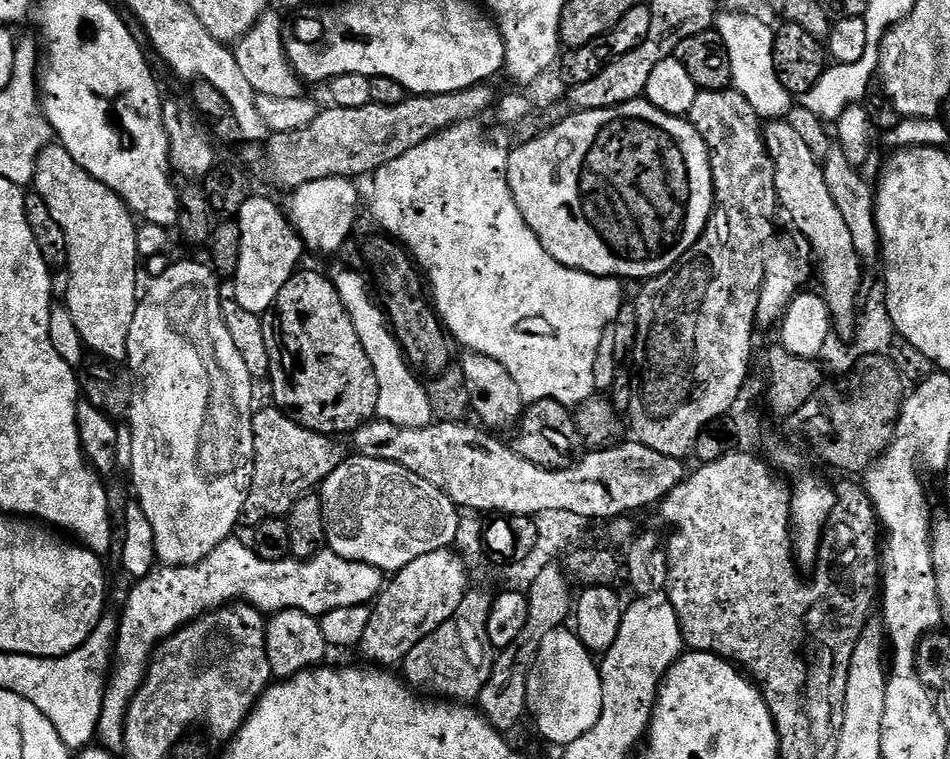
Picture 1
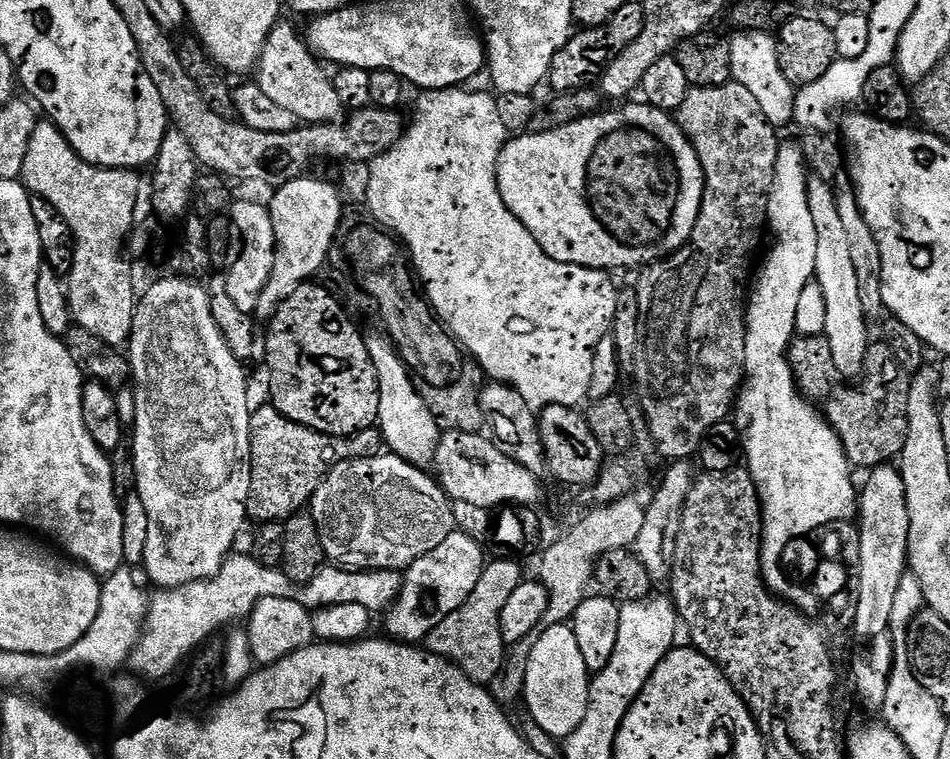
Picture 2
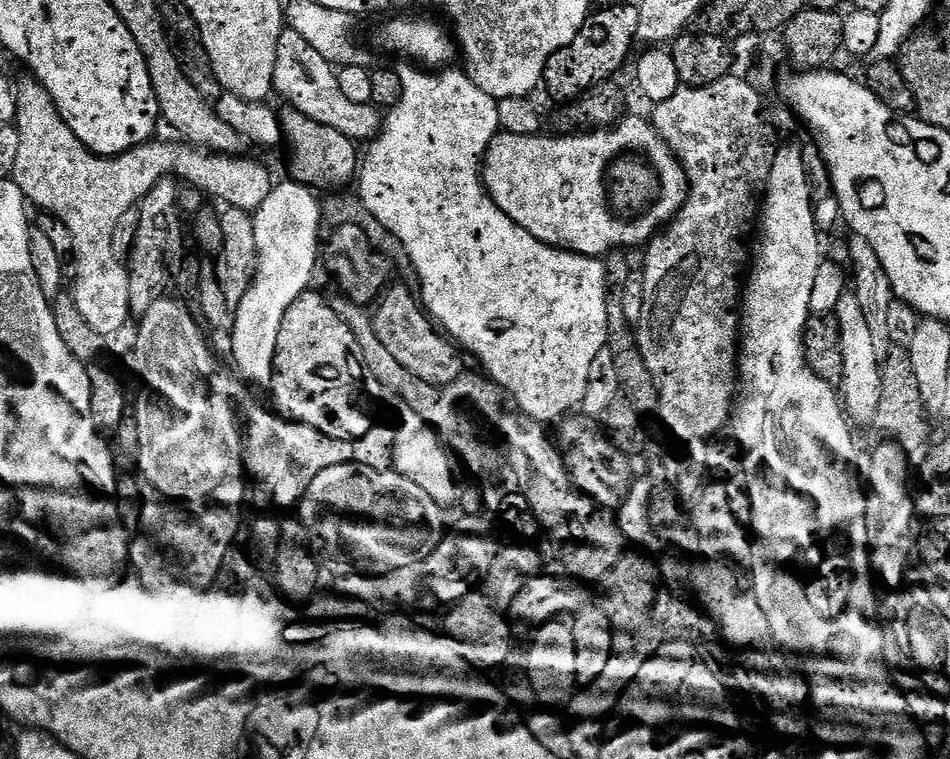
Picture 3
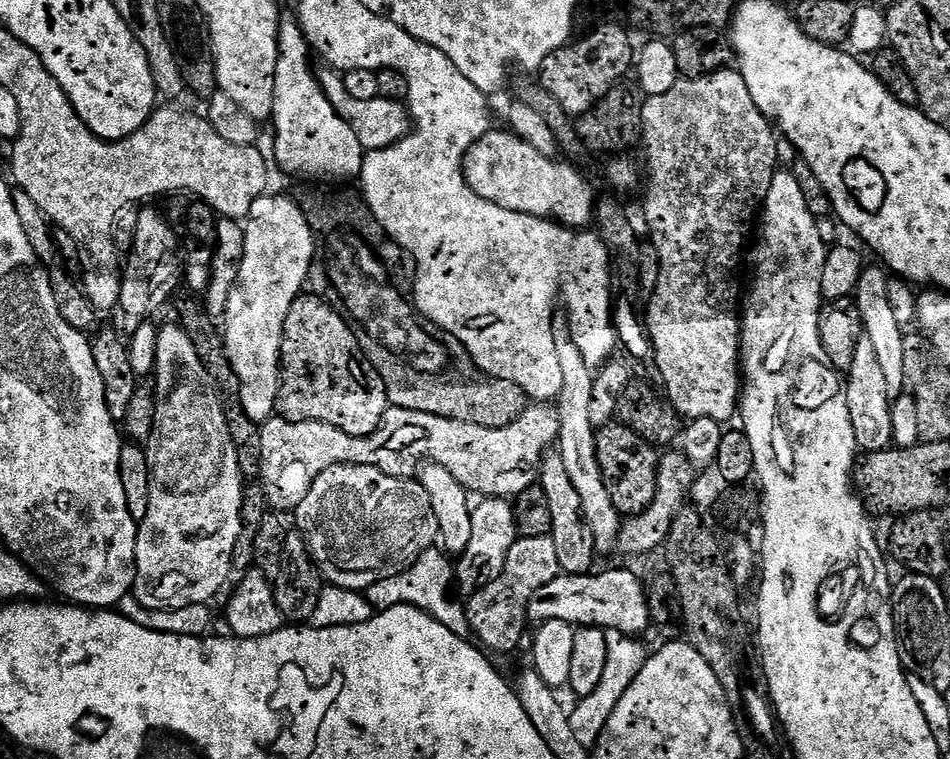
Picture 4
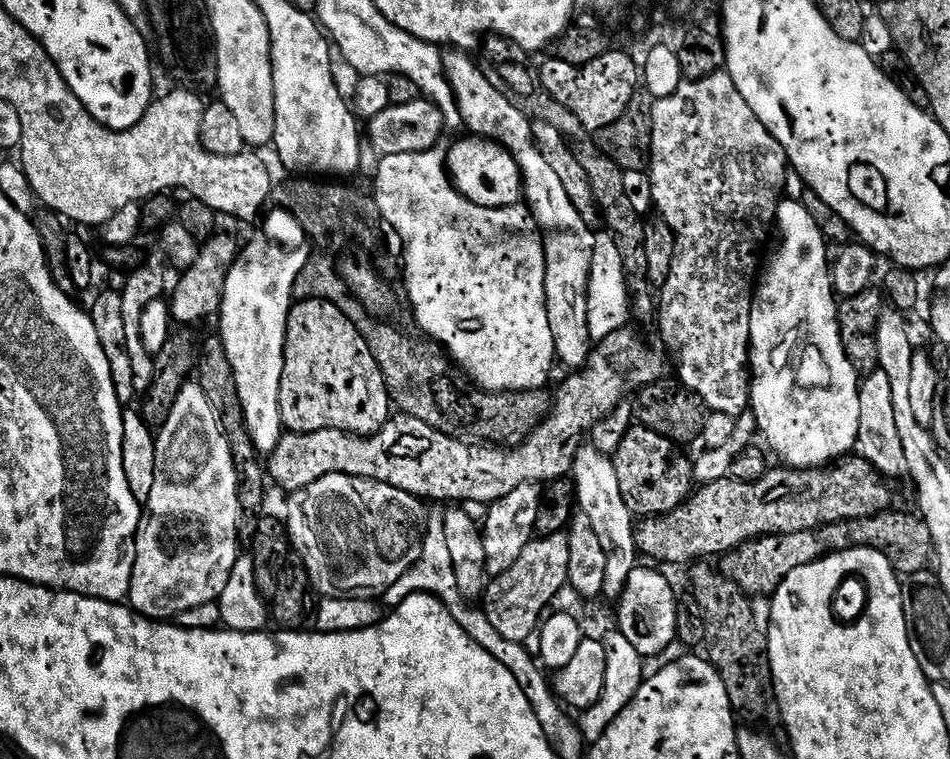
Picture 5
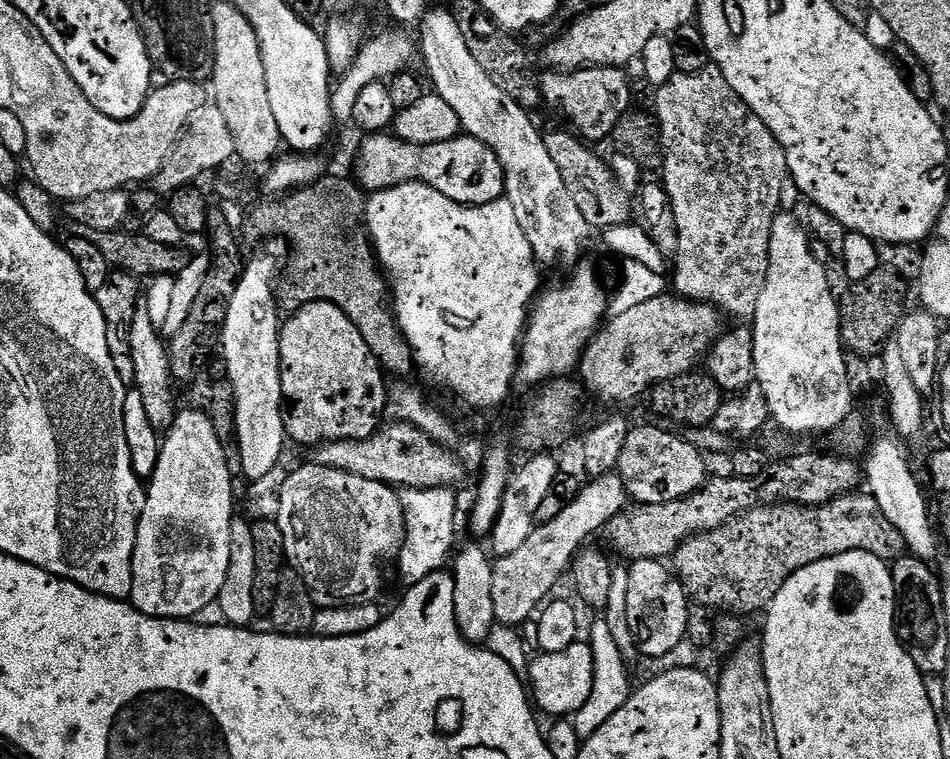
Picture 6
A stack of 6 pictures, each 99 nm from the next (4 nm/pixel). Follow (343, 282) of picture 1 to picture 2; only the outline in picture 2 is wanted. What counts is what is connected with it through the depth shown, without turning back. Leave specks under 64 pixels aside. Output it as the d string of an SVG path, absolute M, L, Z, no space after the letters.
M383 335L380 336L367 337L368 353L374 362L380 387L378 431L391 455L402 457L408 464L431 465L436 458L436 447L442 435L442 425L426 406L426 402L422 402L414 382L408 376L408 367L400 361L396 349Z

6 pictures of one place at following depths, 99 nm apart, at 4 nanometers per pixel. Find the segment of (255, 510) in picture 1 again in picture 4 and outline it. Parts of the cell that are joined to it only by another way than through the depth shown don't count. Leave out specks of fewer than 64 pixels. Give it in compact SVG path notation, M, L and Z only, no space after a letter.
M536 402L524 409L521 416L514 422L510 422L510 426L502 426L501 428L487 428L486 426L474 426L474 422L454 422L450 418L438 418L434 414L422 414L418 410L402 410L401 408L389 407L386 414L382 418L382 422L378 426L378 430L374 430L374 434L369 436L351 436L342 430L338 430L329 424L322 422L314 422L313 420L303 420L302 422L294 422L293 420L285 420L283 416L273 415L271 420L265 420L260 424L260 449L262 450L262 458L260 459L260 470L258 473L258 483L264 488L264 499L269 509L277 508L280 512L295 513L296 507L300 505L300 500L306 498L306 494L310 490L310 486L318 478L318 474L322 474L326 470L330 470L339 464L361 464L362 466L374 466L378 470L382 470L387 476L398 476L408 478L413 475L425 462L437 464L446 470L450 470L450 474L454 474L454 478L458 478L458 482L470 494L477 492L480 498L515 498L524 493L528 488L533 487L537 483L538 473L540 472L540 464L543 462L546 453L560 439L560 410L559 407L553 406L548 402Z

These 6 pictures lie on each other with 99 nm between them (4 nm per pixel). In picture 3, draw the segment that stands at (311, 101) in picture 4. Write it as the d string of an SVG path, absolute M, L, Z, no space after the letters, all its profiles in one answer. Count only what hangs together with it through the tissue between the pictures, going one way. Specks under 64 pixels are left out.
M288 110L280 116L280 125L284 128L286 148L292 151L292 176L297 184L305 184L307 188L321 190L344 190L348 183L355 181L358 176L357 145L346 134L338 134L330 126L316 122L303 116L298 111Z

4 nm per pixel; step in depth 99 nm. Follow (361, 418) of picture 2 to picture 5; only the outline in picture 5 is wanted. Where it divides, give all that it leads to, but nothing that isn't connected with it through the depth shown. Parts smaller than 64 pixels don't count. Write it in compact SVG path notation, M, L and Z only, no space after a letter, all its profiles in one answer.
M310 299L293 303L291 310L288 312L288 325L286 326L286 338L284 339L284 365L282 366L282 378L280 379L280 413L285 429L288 432L317 432L329 428L339 432L350 432L353 436L371 436L373 432L379 430L390 419L388 408L390 409L388 391L386 390L386 382L378 370L378 362L374 362L366 342L360 337L358 330L354 330L354 326L348 321L346 314L342 314L342 310L338 310L338 306L334 306L325 300Z

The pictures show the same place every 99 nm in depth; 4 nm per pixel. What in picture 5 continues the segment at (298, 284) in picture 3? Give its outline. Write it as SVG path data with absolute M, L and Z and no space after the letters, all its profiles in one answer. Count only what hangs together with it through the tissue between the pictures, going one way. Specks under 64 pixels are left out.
M286 211L270 212L263 220L273 240L252 240L239 249L224 283L224 297L218 313L218 335L230 358L238 398L242 402L244 425L260 454L271 454L285 431L280 413L284 339L288 312L294 303L292 288L309 253L300 223Z

